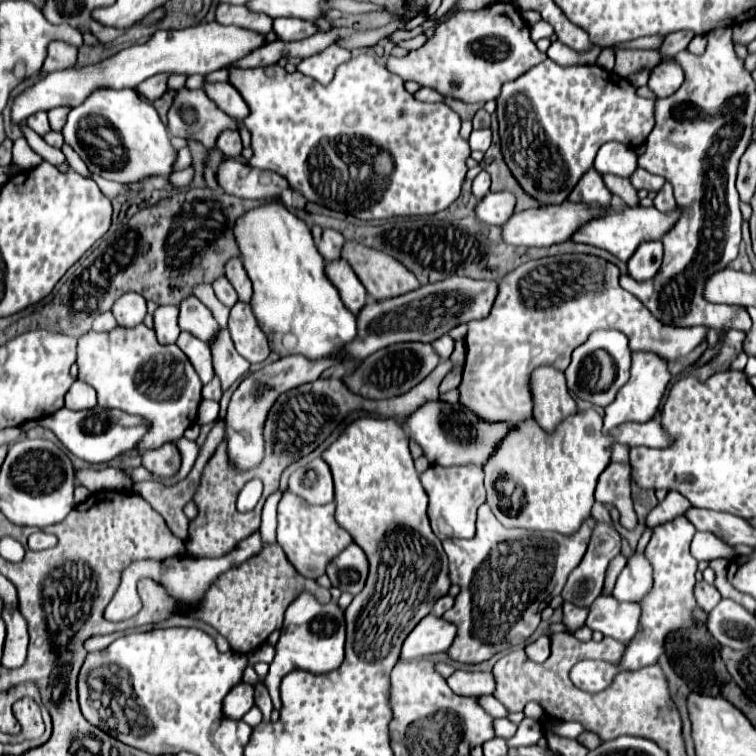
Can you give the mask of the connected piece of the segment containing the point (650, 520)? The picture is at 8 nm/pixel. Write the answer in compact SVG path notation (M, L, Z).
M671 490L671 492L667 494L667 498L665 498L663 502L659 502L659 504L649 512L649 516L647 516L647 526L649 526L649 528L655 528L655 526L659 526L659 524L665 524L665 522L673 520L675 516L685 514L687 508L691 508L691 504L689 504L683 496L679 496L675 490Z

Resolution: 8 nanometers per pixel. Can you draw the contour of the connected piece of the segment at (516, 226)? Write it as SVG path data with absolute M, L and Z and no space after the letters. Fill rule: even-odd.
M561 202L559 206L539 206L539 208L529 208L523 212L517 212L509 218L509 222L503 226L503 238L507 244L513 246L551 246L559 244L571 238L579 226L585 226L591 222L591 218L601 218L605 216L607 210L603 206L583 206L583 202Z

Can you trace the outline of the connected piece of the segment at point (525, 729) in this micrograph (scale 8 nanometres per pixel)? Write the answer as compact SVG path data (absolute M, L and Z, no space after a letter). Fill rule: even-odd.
M523 718L517 732L507 740L507 746L533 746L541 736L543 736L541 724L531 718Z

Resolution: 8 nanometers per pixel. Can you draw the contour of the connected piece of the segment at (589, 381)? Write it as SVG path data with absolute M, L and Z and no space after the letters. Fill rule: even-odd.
M597 330L573 352L573 360L565 370L567 388L595 406L607 406L615 400L619 388L629 380L631 368L631 350L627 338L619 330Z

